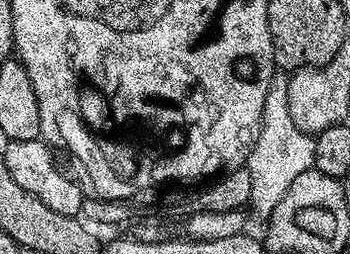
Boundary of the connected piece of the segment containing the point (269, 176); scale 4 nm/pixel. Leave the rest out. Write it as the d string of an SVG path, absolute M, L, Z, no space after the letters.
M284 71L275 72L271 79L271 84L268 86L267 93L266 93L266 105L263 106L263 121L261 123L259 137L257 137L256 143L251 149L250 157L248 158L248 162L246 164L246 168L248 169L248 171L250 173L250 181L252 183L249 206L250 206L250 209L253 209L253 213L252 213L252 215L250 213L250 221L251 221L251 224L253 221L253 223L256 225L259 225L259 227L265 226L267 224L269 218L271 217L271 213L273 213L273 210L275 209L275 206L278 205L280 199L287 197L288 191L290 189L290 185L292 185L294 183L294 181L297 180L297 177L301 176L302 173L311 170L315 166L315 163L313 161L315 140L313 139L313 136L305 134L303 131L298 129L298 127L296 127L296 125L291 117L291 111L289 109L289 97L290 97L289 74Z

